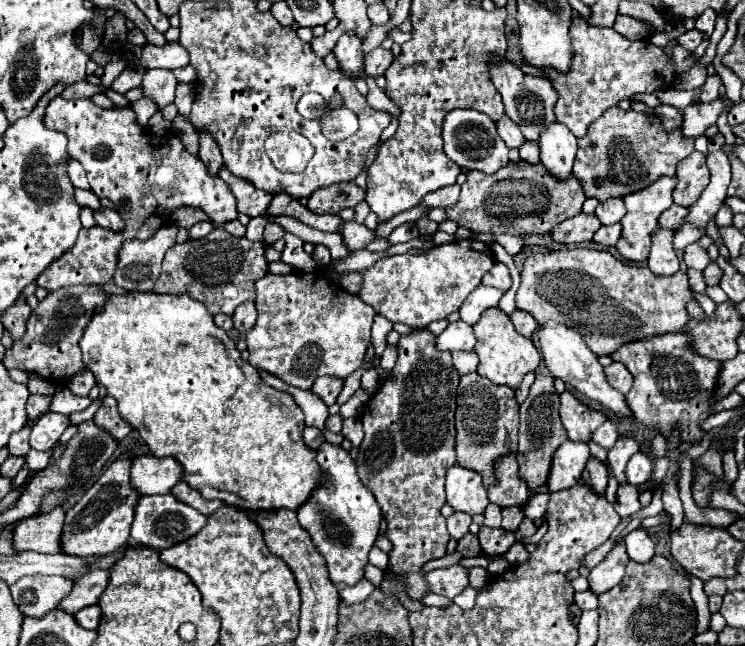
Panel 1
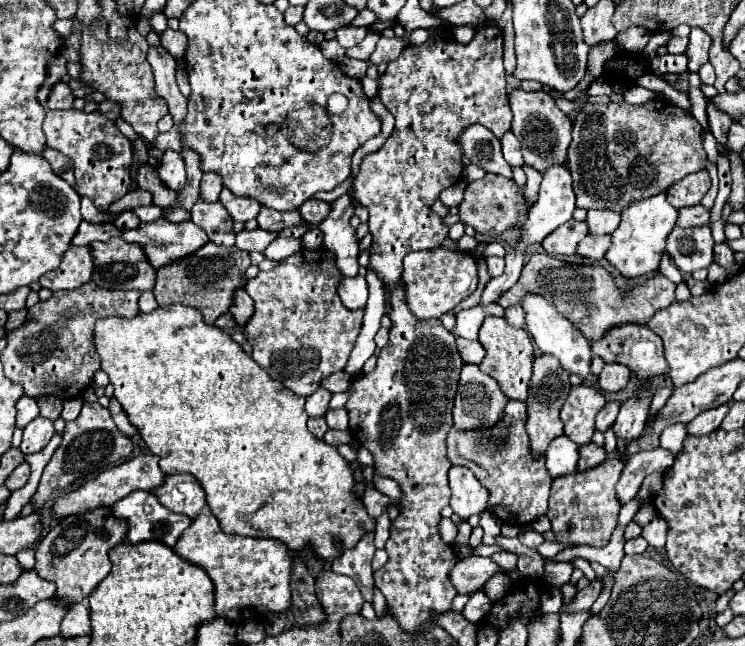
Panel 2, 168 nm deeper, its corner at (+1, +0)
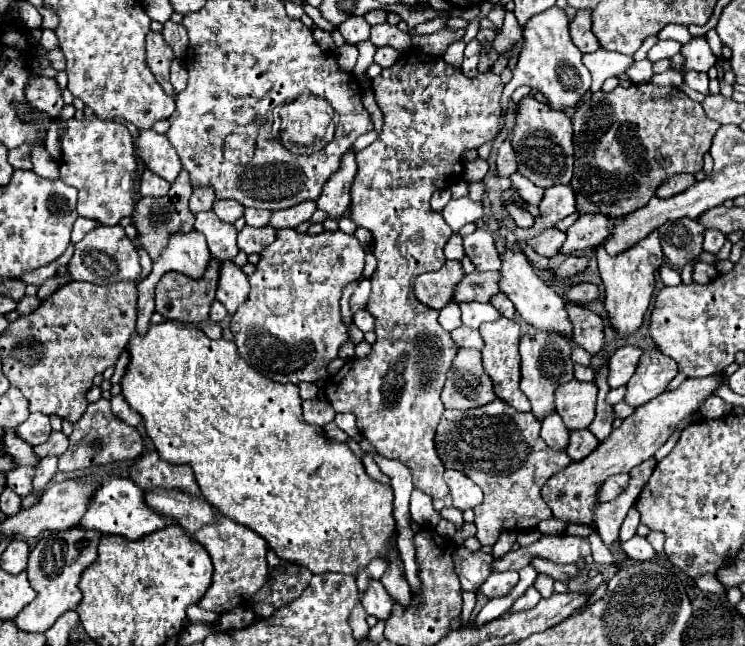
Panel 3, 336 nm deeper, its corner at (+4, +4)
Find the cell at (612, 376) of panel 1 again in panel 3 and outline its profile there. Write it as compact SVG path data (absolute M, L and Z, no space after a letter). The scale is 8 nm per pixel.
M624 345L620 347L612 359L610 359L610 373L608 373L608 383L612 387L620 387L620 385L626 385L628 379L634 375L636 371L636 365L638 365L638 359L642 355L642 349L638 347L632 347L632 345Z

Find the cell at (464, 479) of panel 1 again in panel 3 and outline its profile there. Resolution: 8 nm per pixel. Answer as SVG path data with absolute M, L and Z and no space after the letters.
M448 469L444 473L444 479L446 479L448 487L450 487L456 509L466 511L466 509L474 509L476 505L482 503L482 499L484 499L482 489L472 479L468 479L464 473Z

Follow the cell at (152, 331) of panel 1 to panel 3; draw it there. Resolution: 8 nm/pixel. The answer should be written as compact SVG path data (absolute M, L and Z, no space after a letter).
M164 321L158 325L150 325L146 335L138 335L134 333L130 343L130 365L122 377L122 395L128 399L130 407L134 411L138 411L144 419L146 431L150 435L150 439L154 441L160 457L168 463L188 463L194 469L196 481L200 485L202 495L206 497L208 503L212 503L222 515L230 517L232 521L250 527L254 533L262 535L262 539L266 539L268 547L284 561L296 563L298 567L306 567L310 569L314 575L322 575L322 573L344 573L344 575L358 575L372 559L382 557L388 561L388 543L396 539L396 523L392 517L392 487L390 485L382 485L378 481L374 481L366 471L362 461L350 451L350 447L346 443L340 441L332 441L326 437L322 427L312 427L310 423L304 421L302 417L302 399L298 395L298 387L292 385L282 385L276 383L272 379L266 379L264 375L260 375L256 369L252 369L238 353L232 341L226 339L218 339L212 341L208 339L198 327L180 323L180 321Z

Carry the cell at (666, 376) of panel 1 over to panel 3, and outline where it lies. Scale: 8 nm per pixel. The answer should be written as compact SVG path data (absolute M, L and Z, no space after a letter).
M566 303L566 311L572 323L572 341L592 355L598 353L604 341L602 319L594 311L574 303Z

